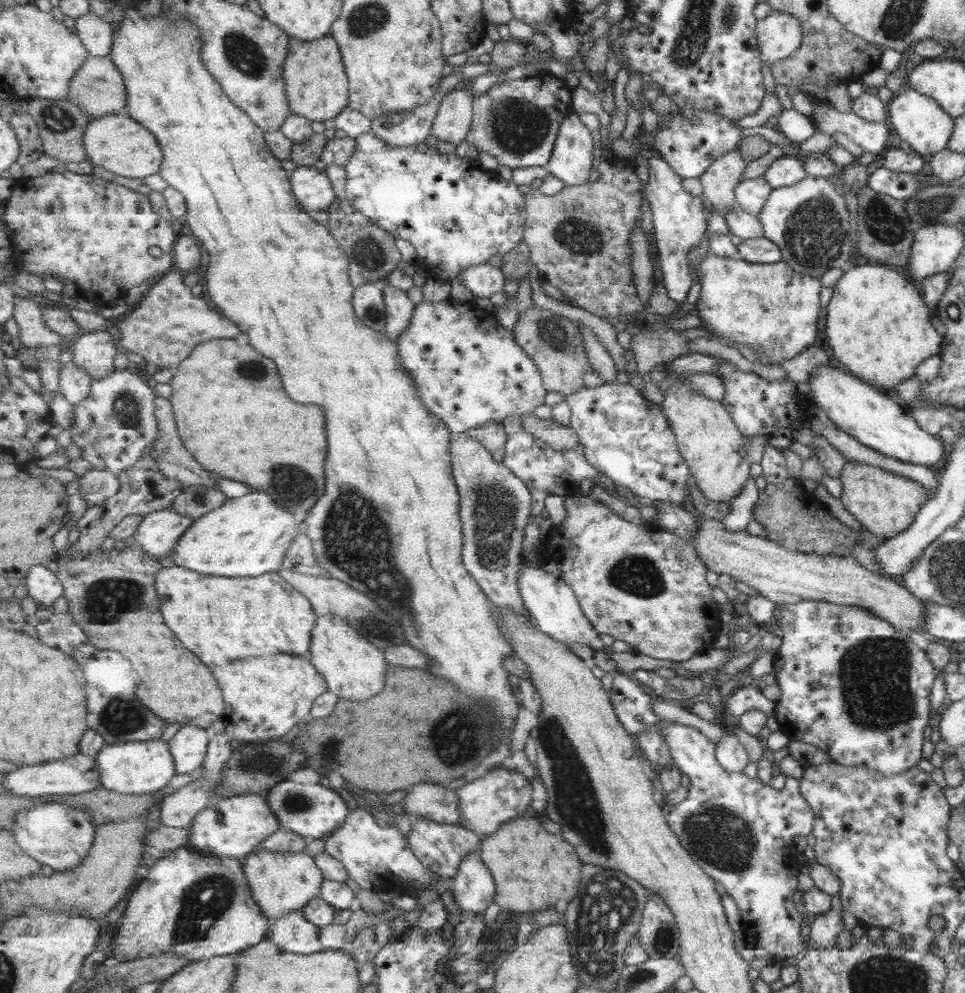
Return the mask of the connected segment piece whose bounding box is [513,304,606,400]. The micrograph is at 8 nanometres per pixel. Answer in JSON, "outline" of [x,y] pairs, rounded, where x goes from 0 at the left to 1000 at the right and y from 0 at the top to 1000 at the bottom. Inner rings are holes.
{"outline":[[[551,306],[538,316],[533,328],[534,341],[540,350],[555,364],[569,395],[579,395],[583,401],[606,391],[625,389],[624,379],[613,370],[605,347],[605,335],[599,325],[593,324],[571,312],[561,311]]]}

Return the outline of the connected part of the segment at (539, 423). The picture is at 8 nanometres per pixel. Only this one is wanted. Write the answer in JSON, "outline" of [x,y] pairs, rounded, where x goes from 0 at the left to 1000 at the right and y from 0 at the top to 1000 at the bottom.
{"outline":[[[552,416],[540,419],[542,433],[560,440],[573,451],[589,454],[601,452],[599,435],[592,429],[579,427],[573,421],[559,422]]]}

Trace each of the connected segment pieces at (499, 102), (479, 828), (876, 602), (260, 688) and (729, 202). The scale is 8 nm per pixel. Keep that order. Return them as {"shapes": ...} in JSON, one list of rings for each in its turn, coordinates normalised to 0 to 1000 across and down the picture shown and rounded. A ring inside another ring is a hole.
{"shapes":[[[[566,72],[542,80],[521,81],[512,85],[503,95],[492,96],[490,102],[491,119],[484,144],[490,146],[496,154],[509,154],[517,160],[519,166],[531,171],[552,167],[567,168],[576,149],[582,125],[596,113],[593,94],[588,90],[585,81]]],[[[509,773],[504,780],[473,795],[477,801],[477,817],[481,819],[478,832],[496,840],[499,844],[516,837],[521,829],[527,829],[549,818],[552,804],[550,784],[534,775]]],[[[722,520],[722,523],[725,529],[717,549],[734,573],[743,578],[753,578],[764,587],[778,590],[787,599],[803,608],[845,604],[888,610],[917,624],[928,635],[938,638],[956,635],[956,606],[927,585],[898,575],[881,558],[865,560],[820,556],[793,541],[776,539],[772,535],[755,536],[746,524],[726,520]]],[[[180,568],[178,571],[169,571],[162,582],[163,596],[167,596],[167,614],[171,616],[171,628],[175,628],[175,632],[179,632],[179,636],[183,636],[183,640],[188,640],[188,647],[198,657],[204,657],[204,661],[208,661],[208,665],[212,665],[212,669],[217,669],[217,673],[221,673],[221,679],[225,681],[225,685],[229,685],[229,695],[232,697],[232,706],[235,709],[235,716],[229,726],[233,731],[233,738],[238,743],[248,746],[250,749],[289,744],[291,741],[295,741],[297,737],[302,737],[312,725],[320,724],[320,717],[326,711],[326,703],[340,696],[340,686],[320,665],[322,663],[322,659],[320,659],[322,634],[327,631],[326,626],[328,626],[328,618],[324,616],[324,612],[322,612],[323,606],[320,605],[320,602],[308,595],[288,576],[265,581],[237,582],[208,578],[200,573]]],[[[764,152],[751,153],[725,178],[728,202],[738,212],[750,217],[764,208],[761,191],[773,165]]]]}

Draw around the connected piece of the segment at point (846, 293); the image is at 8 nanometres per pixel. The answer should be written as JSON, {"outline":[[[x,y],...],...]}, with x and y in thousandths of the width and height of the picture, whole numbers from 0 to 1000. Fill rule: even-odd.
{"outline":[[[904,264],[879,267],[862,288],[855,312],[855,340],[862,361],[872,365],[879,377],[907,392],[925,392],[935,383],[947,378],[948,369],[973,354],[976,338],[964,325],[965,317],[953,299],[952,290],[930,270]]]}

